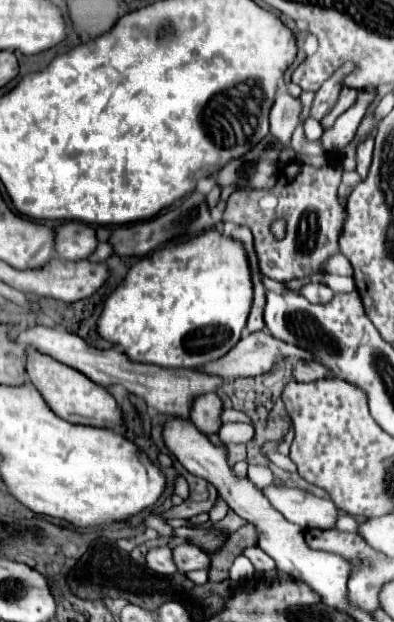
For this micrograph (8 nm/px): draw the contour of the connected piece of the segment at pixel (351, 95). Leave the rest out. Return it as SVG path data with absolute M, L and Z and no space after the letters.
M344 87L344 89L340 91L340 97L338 97L338 101L336 101L334 109L328 113L328 117L324 117L324 121L320 121L320 123L322 123L322 127L324 127L324 129L332 127L332 123L336 121L336 117L338 117L338 115L342 115L346 109L350 109L350 107L356 103L356 95L358 95L358 91Z

